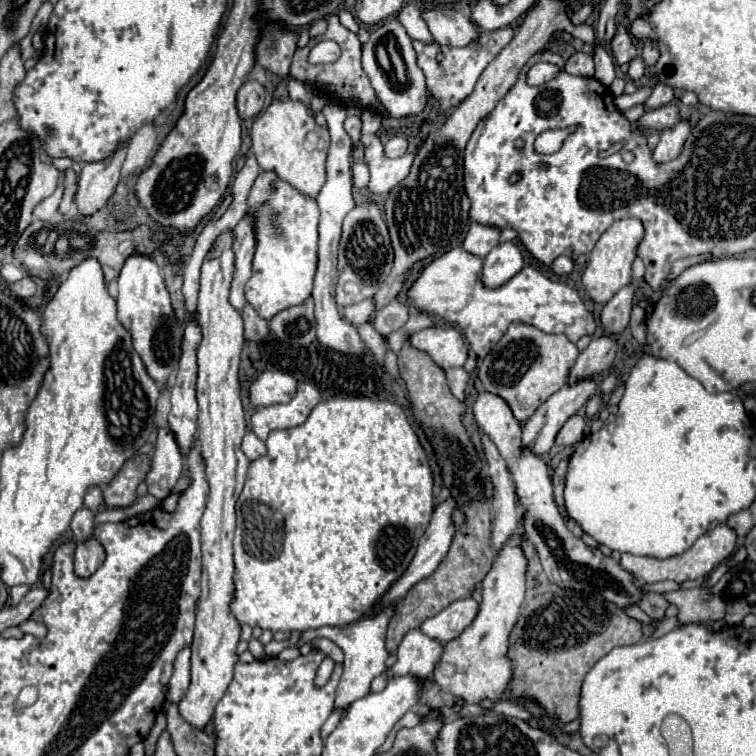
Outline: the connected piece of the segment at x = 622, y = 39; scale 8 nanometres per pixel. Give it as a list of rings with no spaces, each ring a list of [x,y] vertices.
[[[622,26],[616,36],[612,38],[612,50],[614,50],[614,58],[618,64],[624,64],[624,62],[630,62],[636,54],[638,54],[638,48],[630,36],[630,32]]]

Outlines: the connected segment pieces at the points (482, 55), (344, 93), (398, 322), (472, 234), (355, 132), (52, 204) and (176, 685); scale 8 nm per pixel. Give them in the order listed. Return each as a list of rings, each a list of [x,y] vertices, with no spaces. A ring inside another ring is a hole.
[[[506,26],[494,32],[480,32],[476,40],[472,40],[468,46],[464,48],[452,48],[452,46],[440,46],[440,44],[426,44],[420,40],[414,40],[412,46],[416,50],[418,56],[418,68],[424,72],[426,76],[426,88],[428,88],[428,96],[434,98],[440,104],[440,110],[450,110],[454,106],[458,106],[466,96],[470,96],[470,92],[474,90],[474,84],[478,82],[480,74],[484,72],[484,68],[498,56],[498,52],[512,40],[514,36],[514,28]]]
[[[338,14],[328,16],[326,22],[328,22],[328,30],[326,30],[322,36],[310,38],[310,42],[308,42],[304,48],[298,48],[298,50],[296,50],[288,78],[294,78],[294,80],[298,80],[298,82],[302,82],[302,84],[312,84],[320,94],[324,94],[330,102],[340,104],[342,108],[360,106],[360,108],[366,108],[366,110],[370,110],[370,112],[374,112],[374,114],[382,114],[384,120],[388,120],[390,114],[386,112],[386,108],[384,108],[382,102],[378,100],[376,92],[374,92],[372,86],[370,86],[370,80],[368,80],[366,72],[364,72],[362,66],[360,66],[360,48],[362,48],[362,44],[360,44],[360,40],[358,40],[358,34],[350,32],[348,28],[344,28],[344,26],[340,24],[340,20],[338,20]],[[320,40],[334,40],[334,42],[338,42],[338,46],[342,48],[342,56],[340,56],[336,62],[332,62],[332,64],[318,64],[318,66],[310,64],[310,62],[308,62],[308,50],[310,50],[314,44],[318,44]]]
[[[392,300],[386,308],[378,310],[376,320],[374,320],[374,328],[388,336],[394,330],[400,330],[404,326],[404,322],[408,320],[408,308],[404,304],[400,304],[398,300]]]
[[[472,224],[464,242],[462,242],[462,248],[478,258],[484,258],[496,244],[498,244],[498,236],[500,236],[500,230],[498,228],[492,228],[492,226],[482,226],[482,224]]]
[[[348,116],[346,122],[344,122],[344,128],[350,134],[352,142],[360,140],[360,132],[362,132],[362,120],[360,120],[360,116]]]
[[[60,186],[52,196],[48,196],[44,202],[40,202],[40,204],[34,208],[34,216],[40,218],[40,220],[50,220],[50,218],[58,212],[60,200],[62,200],[62,186]]]
[[[182,648],[174,660],[174,674],[168,684],[168,700],[178,702],[190,682],[190,648]]]

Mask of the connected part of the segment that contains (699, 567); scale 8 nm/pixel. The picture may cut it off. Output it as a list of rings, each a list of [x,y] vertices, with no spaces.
[[[718,524],[712,532],[708,532],[706,536],[700,536],[692,548],[688,548],[684,554],[680,556],[672,556],[672,558],[650,558],[650,556],[632,556],[632,554],[622,554],[622,568],[632,572],[634,576],[642,578],[644,582],[658,582],[658,580],[676,580],[676,582],[684,582],[684,580],[696,580],[700,576],[708,576],[718,564],[722,564],[724,560],[728,560],[734,550],[736,550],[736,532],[728,526],[728,524]]]

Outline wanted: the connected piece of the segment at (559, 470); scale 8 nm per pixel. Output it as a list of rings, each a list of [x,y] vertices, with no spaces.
[[[560,460],[560,464],[556,466],[554,470],[554,476],[552,476],[552,484],[554,484],[554,498],[560,506],[560,510],[564,512],[564,500],[562,500],[562,490],[564,490],[564,478],[566,478],[566,468],[568,468],[568,460]]]

